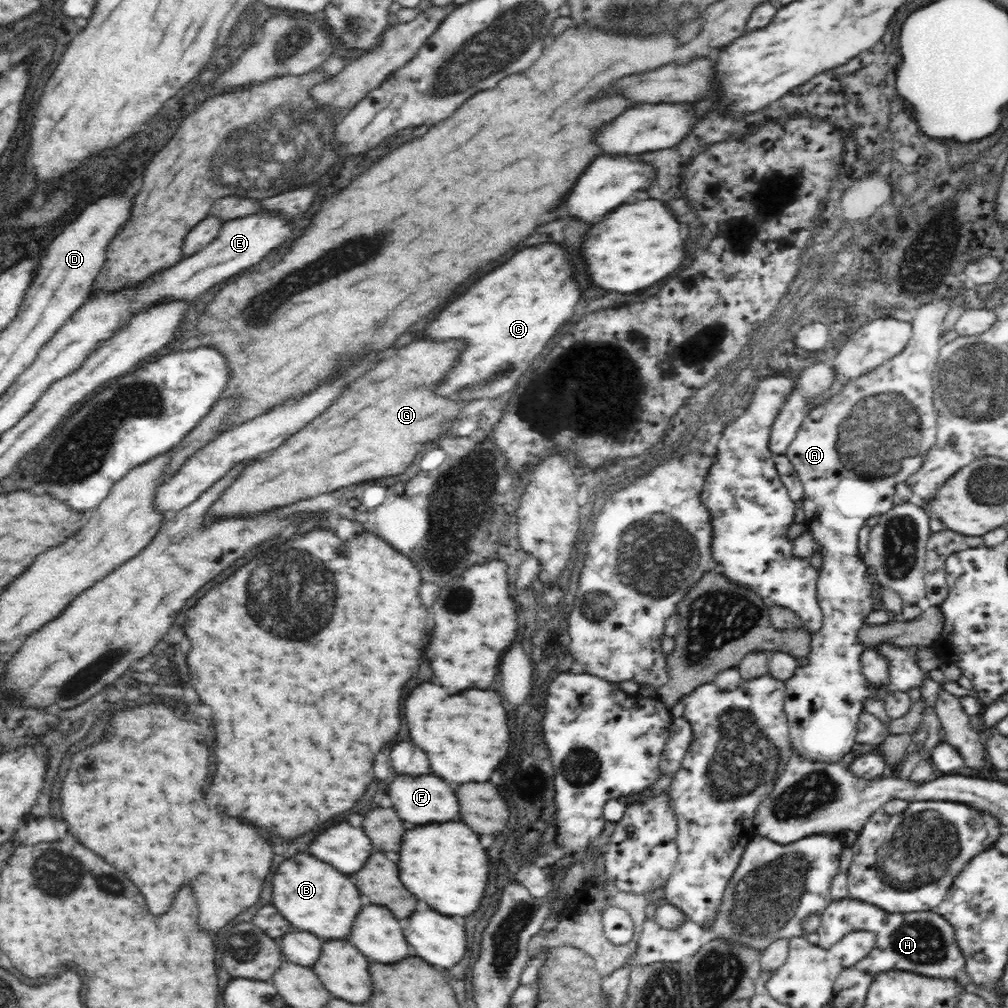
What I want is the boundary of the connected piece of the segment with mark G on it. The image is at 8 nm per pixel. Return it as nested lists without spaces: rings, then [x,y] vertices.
[[[414,340],[402,348],[386,351],[380,362],[348,386],[324,413],[288,437],[278,448],[245,464],[243,472],[221,494],[212,514],[256,514],[256,510],[276,510],[276,506],[290,506],[298,500],[308,500],[364,480],[402,474],[414,462],[416,454],[426,450],[424,446],[428,442],[444,434],[440,431],[444,430],[444,424],[466,408],[434,393],[436,382],[454,366],[462,350],[464,343],[460,340]]]

